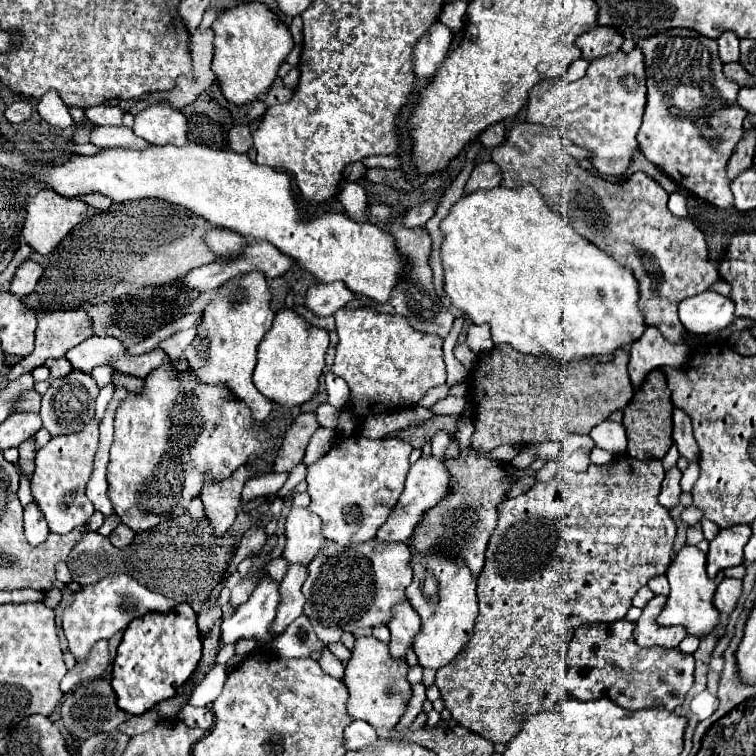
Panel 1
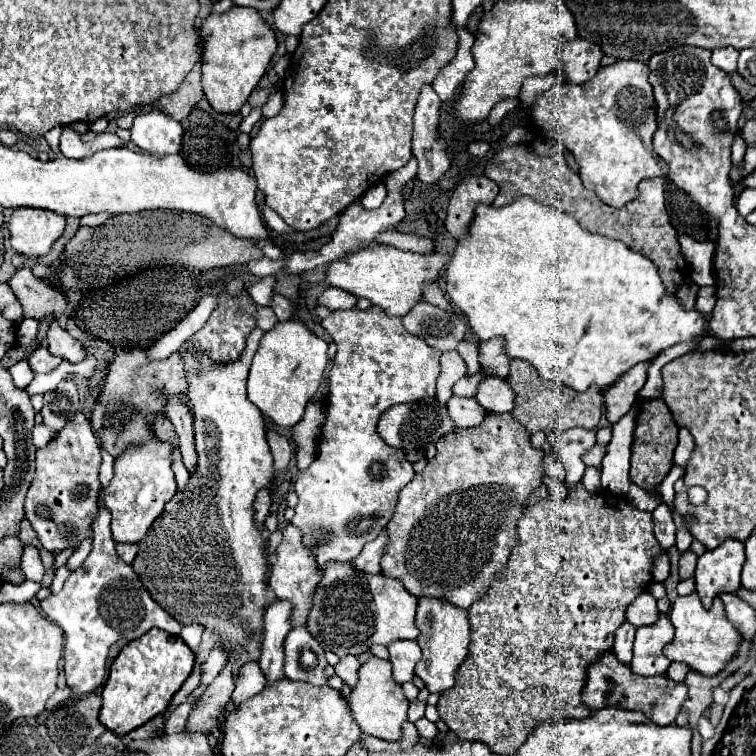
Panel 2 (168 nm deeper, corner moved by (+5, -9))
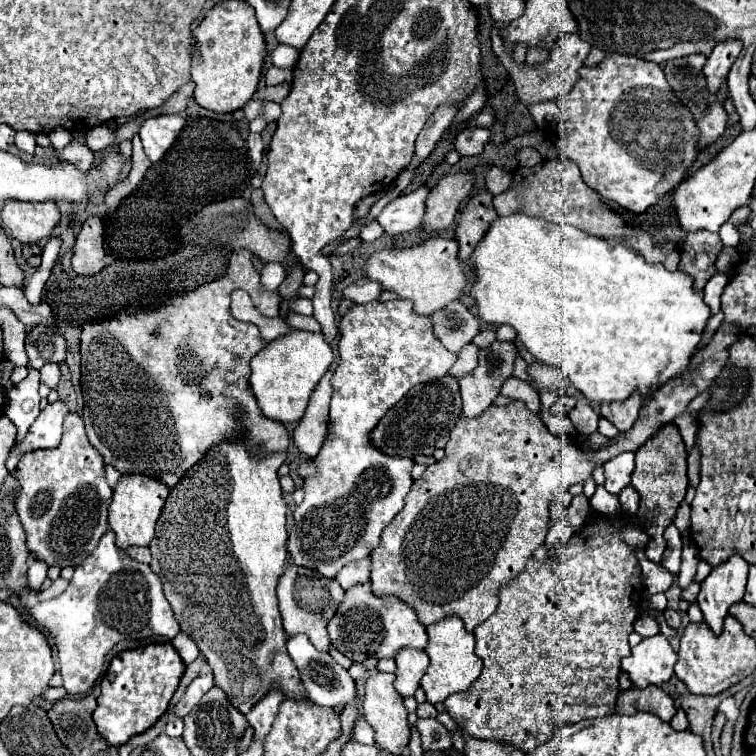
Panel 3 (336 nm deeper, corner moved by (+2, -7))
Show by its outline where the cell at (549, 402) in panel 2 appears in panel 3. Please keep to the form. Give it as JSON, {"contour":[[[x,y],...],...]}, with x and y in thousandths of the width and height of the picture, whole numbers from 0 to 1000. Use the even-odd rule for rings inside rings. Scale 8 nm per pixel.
{"contour":[[[705,479],[700,481],[700,495],[705,500],[705,513],[708,516],[716,516],[716,513],[724,513],[724,516],[734,516],[734,487],[731,484],[724,484],[724,481],[716,481],[716,479]]]}

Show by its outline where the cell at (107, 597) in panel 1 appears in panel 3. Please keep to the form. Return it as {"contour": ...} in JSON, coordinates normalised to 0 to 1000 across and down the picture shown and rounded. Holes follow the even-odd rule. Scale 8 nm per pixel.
{"contour":[[[139,704],[131,722],[99,751],[89,780],[62,796],[49,796],[41,807],[49,828],[62,833],[75,857],[83,910],[91,918],[112,918],[136,889],[139,865],[160,847],[187,847],[200,841],[231,844],[237,823],[216,788],[213,767],[194,746],[184,746],[152,722],[152,706]]]}

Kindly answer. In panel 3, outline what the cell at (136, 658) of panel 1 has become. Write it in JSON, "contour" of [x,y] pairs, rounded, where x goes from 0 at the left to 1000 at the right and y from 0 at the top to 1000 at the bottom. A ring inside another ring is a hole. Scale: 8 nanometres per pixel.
{"contour":[[[226,849],[197,852],[181,860],[165,860],[152,868],[134,897],[134,918],[123,942],[123,955],[134,976],[147,987],[163,987],[173,974],[197,966],[221,939],[229,915],[245,892],[245,878]]]}

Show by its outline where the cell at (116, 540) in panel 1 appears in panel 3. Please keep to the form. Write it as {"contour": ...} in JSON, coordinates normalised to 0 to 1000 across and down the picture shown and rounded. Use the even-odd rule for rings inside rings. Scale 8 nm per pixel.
{"contour":[[[173,722],[173,725],[168,725],[165,730],[168,730],[176,741],[181,741],[181,743],[189,743],[189,746],[197,746],[197,743],[200,743],[200,730],[197,730],[197,725]]]}

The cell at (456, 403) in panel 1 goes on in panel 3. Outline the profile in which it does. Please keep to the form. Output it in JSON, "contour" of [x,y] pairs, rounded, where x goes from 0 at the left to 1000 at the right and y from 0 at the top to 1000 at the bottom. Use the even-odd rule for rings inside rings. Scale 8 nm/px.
{"contour":[[[618,455],[604,468],[604,479],[597,484],[594,495],[602,497],[602,500],[610,500],[612,495],[620,495],[628,484],[631,484],[631,458],[628,455]]]}

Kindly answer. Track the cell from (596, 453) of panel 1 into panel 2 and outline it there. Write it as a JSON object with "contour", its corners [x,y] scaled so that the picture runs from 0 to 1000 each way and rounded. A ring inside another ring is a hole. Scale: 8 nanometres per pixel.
{"contour":[[[778,616],[775,624],[772,624],[772,632],[770,632],[770,640],[775,640],[775,646],[778,646],[780,651],[796,648],[796,646],[794,646],[794,622],[786,619],[786,616]]]}

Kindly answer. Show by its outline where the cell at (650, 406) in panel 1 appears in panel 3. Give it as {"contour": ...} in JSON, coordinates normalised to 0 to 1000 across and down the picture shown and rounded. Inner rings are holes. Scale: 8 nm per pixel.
{"contour":[[[882,561],[877,563],[877,569],[872,569],[861,582],[856,582],[845,598],[840,598],[840,622],[835,630],[835,643],[845,651],[845,690],[851,693],[851,701],[858,709],[856,725],[853,725],[853,735],[866,743],[874,746],[874,735],[880,728],[880,712],[877,704],[882,696],[888,696],[893,690],[893,677],[898,672],[898,667],[903,664],[906,653],[909,653],[909,598],[906,598],[906,587],[901,582],[901,574],[896,569],[893,561]]]}

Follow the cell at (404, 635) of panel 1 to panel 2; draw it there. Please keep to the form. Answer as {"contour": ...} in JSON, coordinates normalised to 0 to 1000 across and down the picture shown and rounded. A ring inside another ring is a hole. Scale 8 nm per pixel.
{"contour":[[[524,847],[513,854],[516,860],[516,876],[519,876],[519,894],[526,905],[542,902],[548,894],[548,881],[558,870],[556,854],[550,847]]]}

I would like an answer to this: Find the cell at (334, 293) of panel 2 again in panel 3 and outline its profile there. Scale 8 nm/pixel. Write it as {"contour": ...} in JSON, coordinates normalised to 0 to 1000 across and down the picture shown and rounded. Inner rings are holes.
{"contour":[[[478,368],[472,373],[467,373],[464,378],[456,381],[456,394],[472,399],[472,402],[485,402],[485,399],[493,399],[493,397],[501,397],[507,381],[501,378],[501,373],[496,370],[488,370],[488,368]]]}

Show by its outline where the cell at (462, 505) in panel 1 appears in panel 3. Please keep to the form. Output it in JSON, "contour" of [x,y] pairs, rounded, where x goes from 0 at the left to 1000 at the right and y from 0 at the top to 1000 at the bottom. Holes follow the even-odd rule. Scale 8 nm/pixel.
{"contour":[[[956,426],[956,429],[951,431],[951,437],[946,439],[943,450],[919,471],[919,479],[917,479],[917,484],[914,484],[917,492],[909,495],[909,497],[903,497],[903,505],[888,505],[888,511],[872,513],[869,521],[866,521],[856,534],[848,537],[845,556],[840,558],[840,563],[837,563],[832,571],[816,574],[811,582],[806,582],[800,590],[795,590],[792,595],[784,595],[784,598],[774,598],[761,582],[758,582],[758,585],[750,585],[747,579],[731,577],[731,574],[726,571],[726,566],[716,558],[713,548],[700,545],[700,540],[697,540],[692,532],[687,532],[687,529],[676,532],[673,537],[652,537],[649,542],[644,542],[644,548],[639,548],[636,553],[628,553],[628,556],[607,553],[607,558],[602,561],[602,566],[599,566],[597,574],[594,574],[594,585],[591,585],[591,590],[589,590],[589,606],[586,606],[583,611],[575,611],[575,614],[565,616],[565,622],[560,624],[560,630],[546,638],[546,643],[544,643],[544,648],[541,648],[541,653],[538,653],[538,659],[536,659],[533,675],[530,675],[530,677],[517,688],[517,693],[507,701],[504,720],[491,730],[491,778],[493,778],[493,786],[496,786],[496,788],[509,788],[509,791],[512,791],[512,788],[522,788],[522,791],[533,794],[538,802],[544,802],[544,804],[549,807],[549,812],[552,812],[552,817],[554,817],[554,823],[557,823],[560,828],[570,828],[570,825],[575,825],[575,823],[581,823],[581,820],[586,820],[586,817],[591,817],[591,815],[604,815],[604,817],[612,820],[615,831],[626,836],[628,828],[634,828],[636,823],[642,823],[642,820],[655,810],[655,804],[657,804],[657,799],[660,799],[660,788],[657,788],[657,786],[660,786],[660,778],[668,775],[668,772],[676,772],[676,770],[687,762],[687,757],[694,754],[697,741],[702,738],[705,728],[713,725],[713,722],[721,717],[721,709],[724,709],[724,701],[726,701],[726,696],[724,696],[724,693],[726,693],[726,667],[734,664],[737,653],[750,651],[758,640],[771,640],[771,638],[776,638],[779,632],[784,632],[784,622],[787,622],[790,616],[798,616],[803,608],[808,608],[808,606],[813,606],[813,603],[819,603],[819,601],[824,601],[824,598],[843,598],[874,563],[885,561],[896,548],[903,548],[903,545],[909,542],[911,532],[914,532],[922,521],[927,521],[935,511],[940,511],[940,505],[948,500],[948,495],[954,492],[954,487],[956,487],[959,479],[962,479],[964,458],[970,458],[970,452],[975,452],[978,442],[980,442],[980,434],[975,434],[975,431],[967,429],[967,426]]]}

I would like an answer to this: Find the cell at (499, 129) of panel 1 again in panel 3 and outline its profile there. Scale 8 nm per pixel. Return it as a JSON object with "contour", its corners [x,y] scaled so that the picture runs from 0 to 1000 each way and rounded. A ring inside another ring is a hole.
{"contour":[[[615,169],[602,180],[602,198],[610,206],[628,206],[639,201],[639,193],[647,185],[647,172],[642,169]]]}

